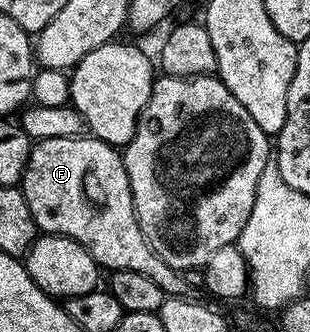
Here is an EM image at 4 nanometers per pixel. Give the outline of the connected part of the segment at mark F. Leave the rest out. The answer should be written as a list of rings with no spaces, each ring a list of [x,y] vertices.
[[[93,135],[34,141],[30,147],[26,169],[22,172],[20,188],[28,203],[28,211],[32,211],[32,219],[43,234],[55,233],[80,243],[80,247],[84,247],[103,270],[140,271],[140,275],[148,275],[148,279],[152,279],[152,283],[156,283],[163,294],[171,297],[191,296],[192,287],[184,283],[181,272],[164,263],[164,259],[160,259],[160,255],[152,251],[140,231],[140,223],[136,219],[132,203],[132,187],[128,183],[128,171],[122,162],[121,152],[115,146],[104,143]]]

